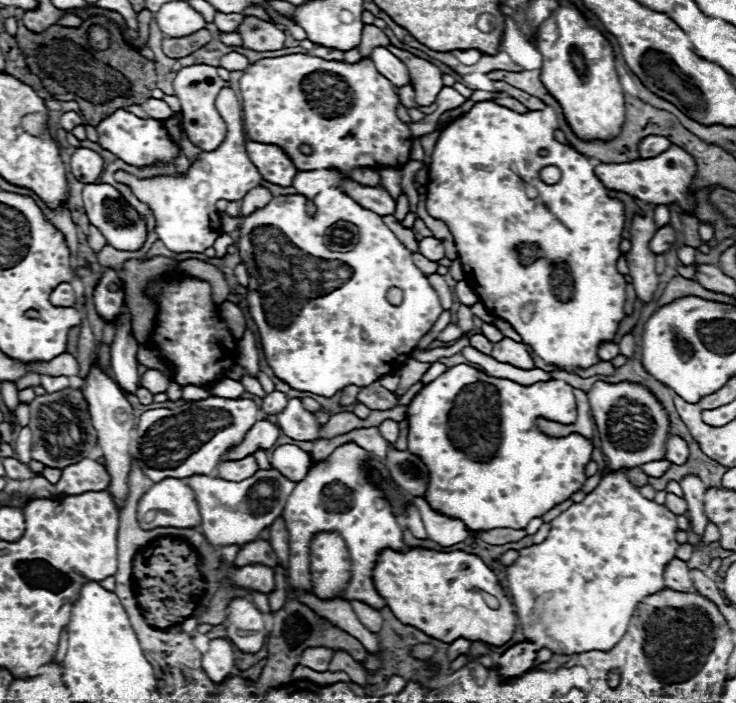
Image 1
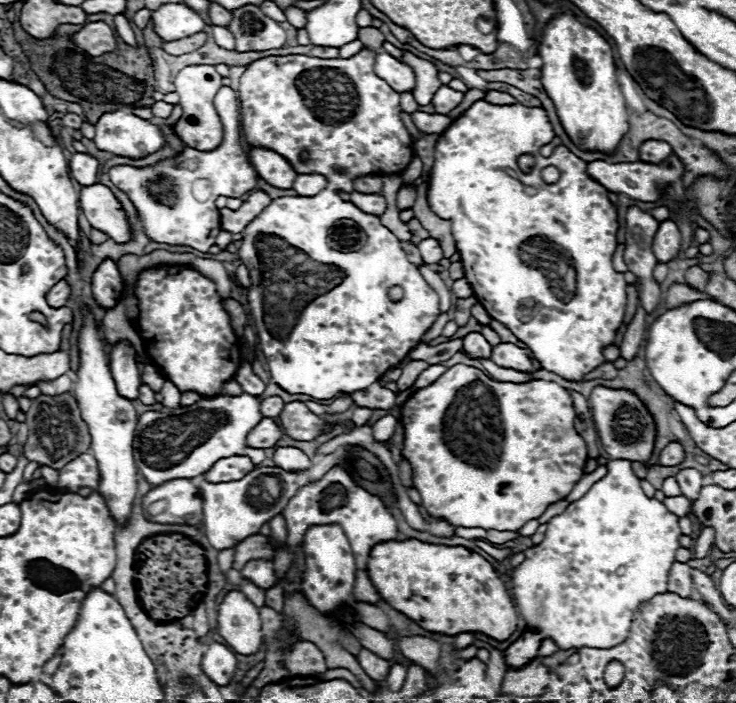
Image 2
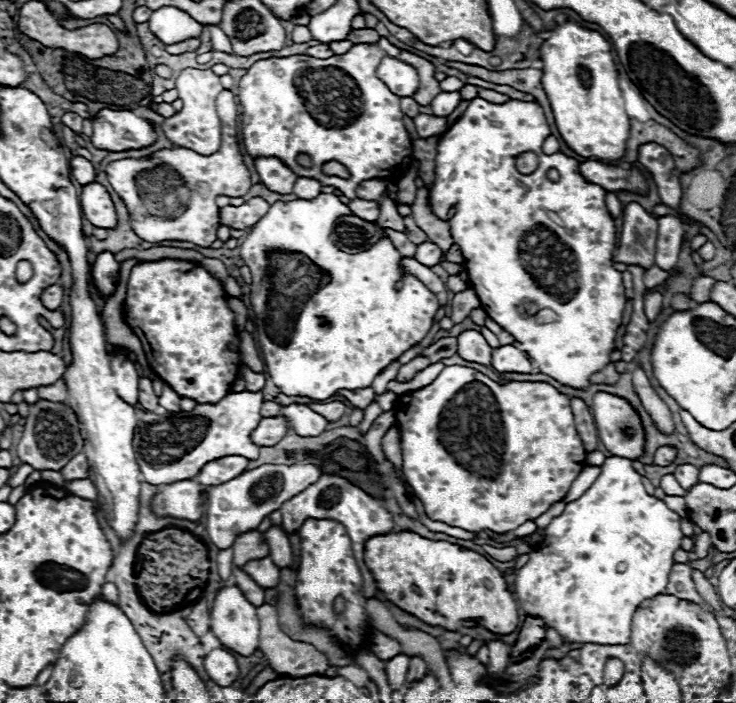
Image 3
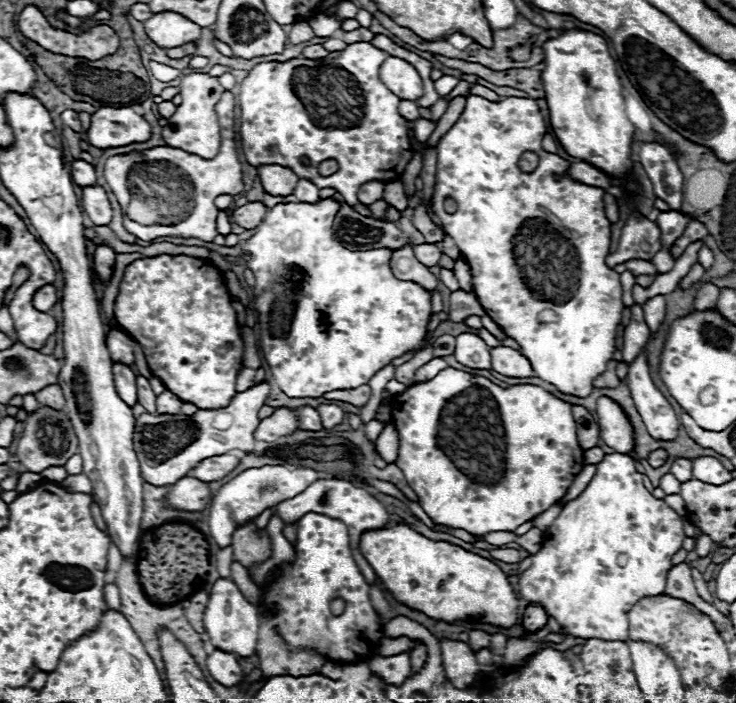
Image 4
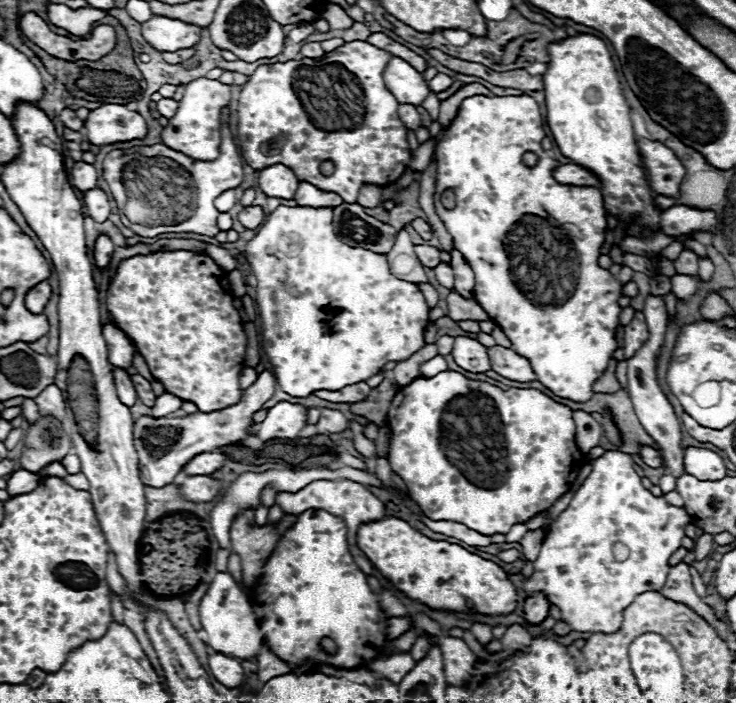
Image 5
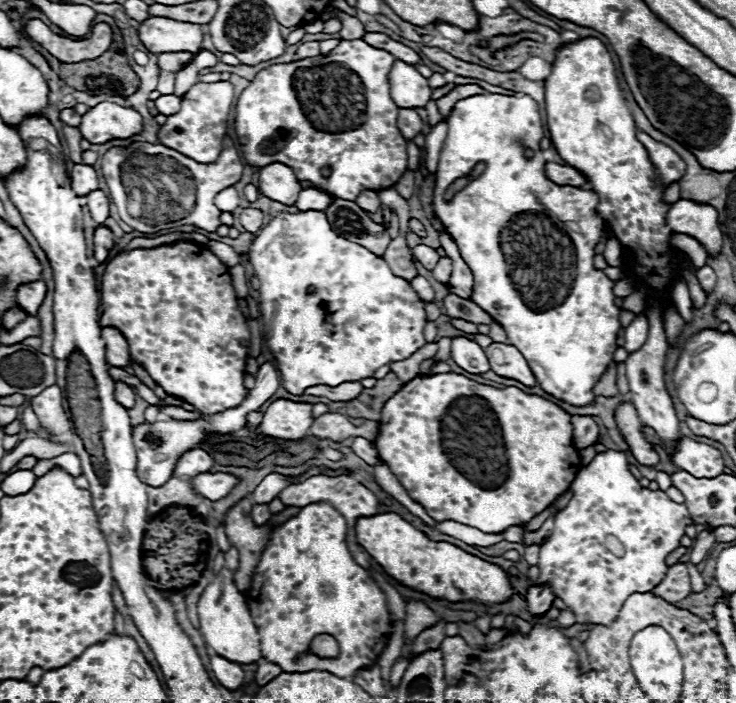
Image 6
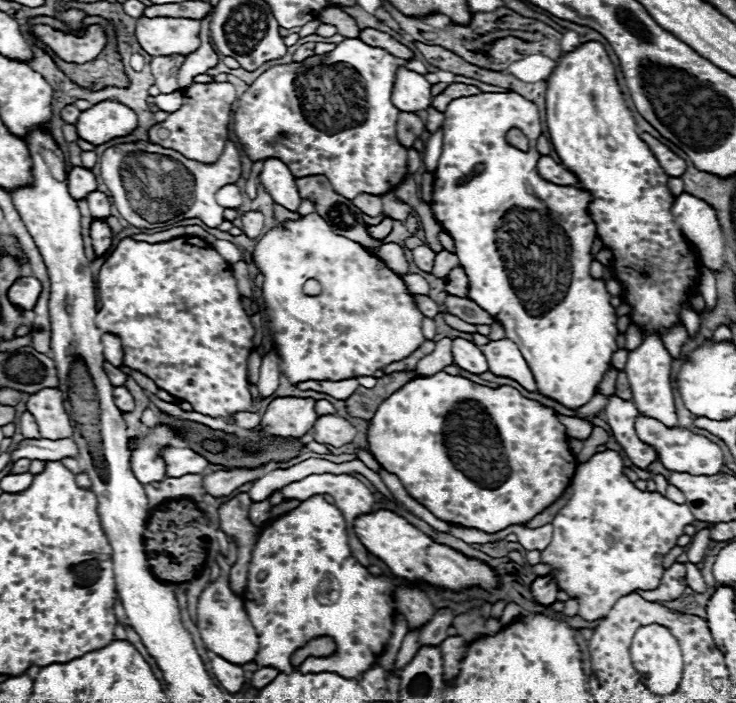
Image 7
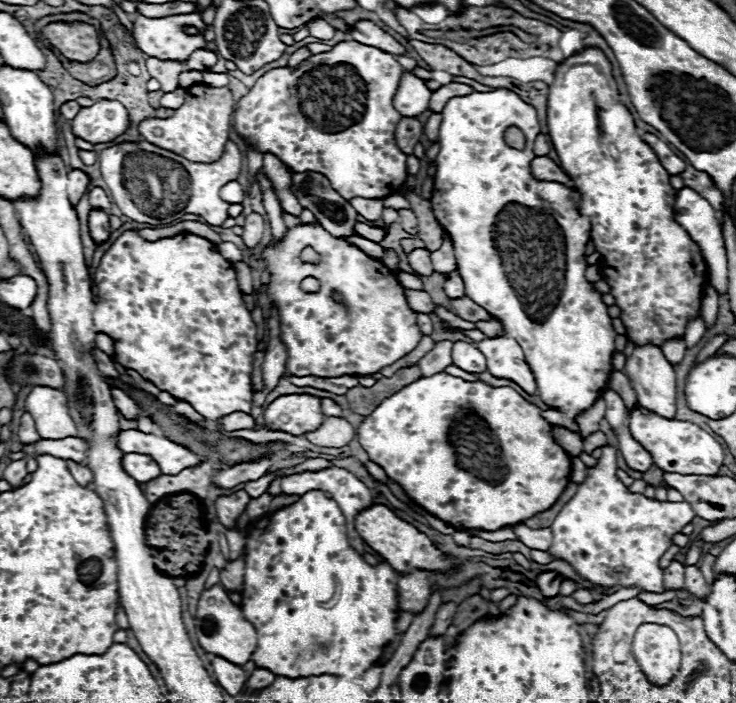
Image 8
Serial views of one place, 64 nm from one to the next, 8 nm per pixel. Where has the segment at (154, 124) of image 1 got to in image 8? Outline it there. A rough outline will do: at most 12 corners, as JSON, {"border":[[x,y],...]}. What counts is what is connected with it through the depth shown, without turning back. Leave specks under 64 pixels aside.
{"border":[[116,100],[80,108],[72,132],[92,144],[110,142],[130,126]]}

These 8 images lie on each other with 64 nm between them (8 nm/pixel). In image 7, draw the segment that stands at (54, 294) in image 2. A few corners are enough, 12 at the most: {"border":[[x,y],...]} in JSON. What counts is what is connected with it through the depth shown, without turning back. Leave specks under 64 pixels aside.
{"border":[[34,276],[18,278],[8,300],[34,310],[42,284]]}

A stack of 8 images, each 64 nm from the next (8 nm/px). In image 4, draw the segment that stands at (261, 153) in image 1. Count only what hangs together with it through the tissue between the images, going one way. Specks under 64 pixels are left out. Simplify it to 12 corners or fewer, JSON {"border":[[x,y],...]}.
{"border":[[280,164],[258,166],[258,178],[272,196],[290,196],[298,176]]}

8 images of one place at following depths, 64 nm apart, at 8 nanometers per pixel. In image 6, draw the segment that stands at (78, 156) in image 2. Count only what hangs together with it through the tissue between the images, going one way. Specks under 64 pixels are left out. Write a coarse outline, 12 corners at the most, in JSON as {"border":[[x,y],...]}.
{"border":[[74,164],[70,180],[74,194],[86,196],[98,188],[96,170]]}

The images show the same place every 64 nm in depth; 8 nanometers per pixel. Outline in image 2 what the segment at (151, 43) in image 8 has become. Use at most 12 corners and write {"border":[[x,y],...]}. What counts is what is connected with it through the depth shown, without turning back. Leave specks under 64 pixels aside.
{"border":[[162,4],[152,12],[166,42],[202,32],[204,20],[186,4]]}

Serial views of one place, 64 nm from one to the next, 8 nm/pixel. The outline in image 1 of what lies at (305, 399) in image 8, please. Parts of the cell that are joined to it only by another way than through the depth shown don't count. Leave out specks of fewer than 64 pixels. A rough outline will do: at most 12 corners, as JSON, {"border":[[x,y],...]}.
{"border":[[260,420],[238,446],[226,450],[224,460],[246,458],[276,444],[280,430]]}

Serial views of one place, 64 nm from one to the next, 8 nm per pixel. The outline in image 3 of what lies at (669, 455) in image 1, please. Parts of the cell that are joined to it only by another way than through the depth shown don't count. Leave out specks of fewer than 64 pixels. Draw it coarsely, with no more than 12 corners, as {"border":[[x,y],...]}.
{"border":[[662,446],[654,454],[656,466],[676,460],[676,448]]}

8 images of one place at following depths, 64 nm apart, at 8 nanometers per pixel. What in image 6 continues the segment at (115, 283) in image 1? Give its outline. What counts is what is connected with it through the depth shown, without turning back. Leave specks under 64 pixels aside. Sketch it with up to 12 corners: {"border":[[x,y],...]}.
{"border":[[108,228],[94,232],[94,258],[102,264],[114,248]]}

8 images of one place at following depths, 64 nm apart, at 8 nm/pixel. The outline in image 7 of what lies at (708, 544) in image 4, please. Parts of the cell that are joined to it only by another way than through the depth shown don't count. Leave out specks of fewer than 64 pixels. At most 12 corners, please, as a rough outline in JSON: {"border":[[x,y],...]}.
{"border":[[708,528],[696,532],[688,546],[688,562],[702,562],[712,542]]}

